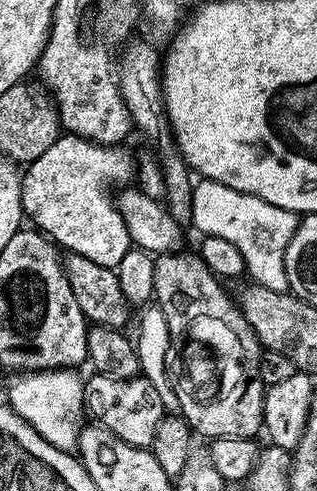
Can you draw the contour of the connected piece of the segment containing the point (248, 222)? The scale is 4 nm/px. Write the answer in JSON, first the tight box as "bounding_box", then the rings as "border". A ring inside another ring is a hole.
{"bounding_box":[192,179,298,292],"border":[[[201,179],[193,187],[192,228],[197,228],[198,234],[222,237],[235,243],[235,247],[243,251],[248,276],[258,285],[271,287],[271,291],[289,292],[285,252],[291,235],[295,235],[298,220],[296,213],[275,207],[250,193],[235,191],[218,181]]]}

